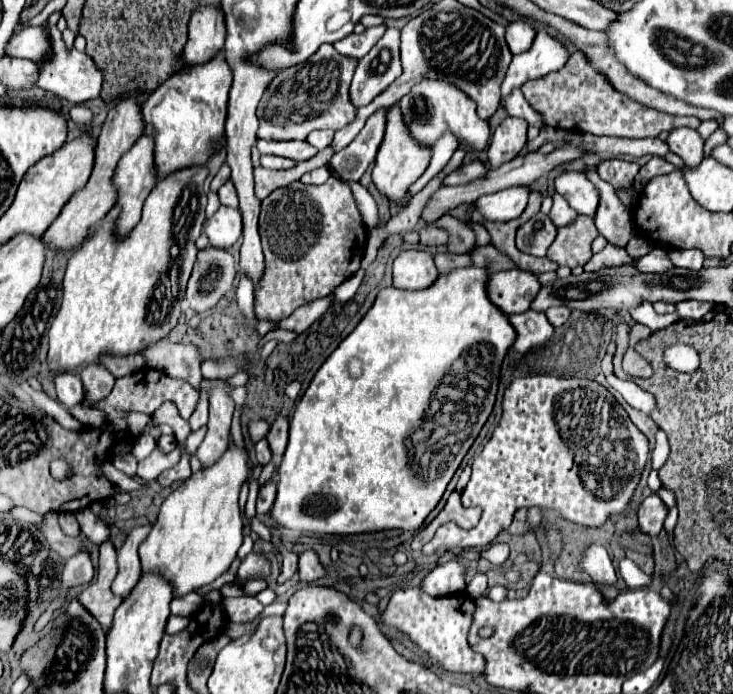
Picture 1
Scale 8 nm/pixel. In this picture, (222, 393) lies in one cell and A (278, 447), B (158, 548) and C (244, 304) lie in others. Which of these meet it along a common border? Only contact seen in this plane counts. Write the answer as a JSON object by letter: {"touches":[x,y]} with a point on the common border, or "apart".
{"A":"apart","B":{"touches":[219,458]},"C":"apart"}

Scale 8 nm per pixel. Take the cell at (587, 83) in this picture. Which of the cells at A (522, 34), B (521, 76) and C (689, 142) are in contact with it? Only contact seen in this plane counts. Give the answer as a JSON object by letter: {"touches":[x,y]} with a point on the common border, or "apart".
{"A":"apart","B":{"touches":[547,74]},"C":{"touches":[684,126]}}

